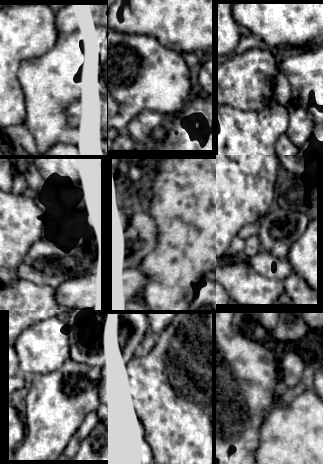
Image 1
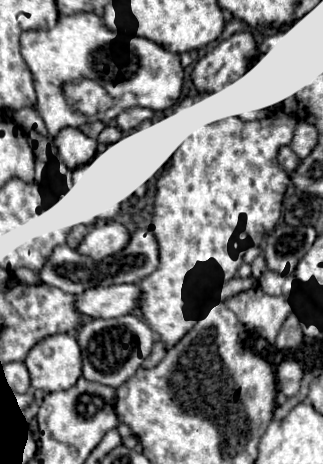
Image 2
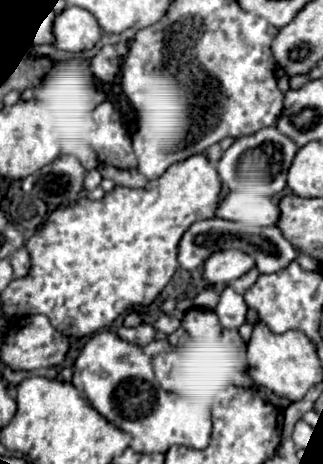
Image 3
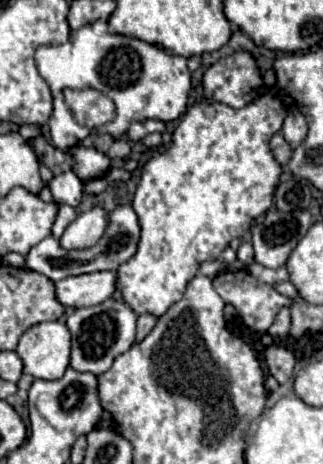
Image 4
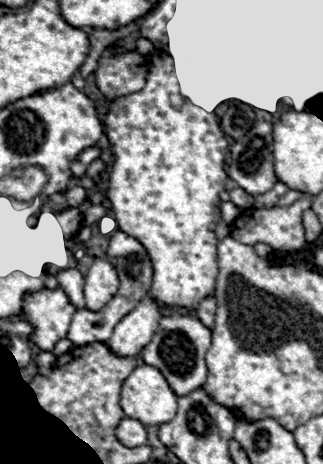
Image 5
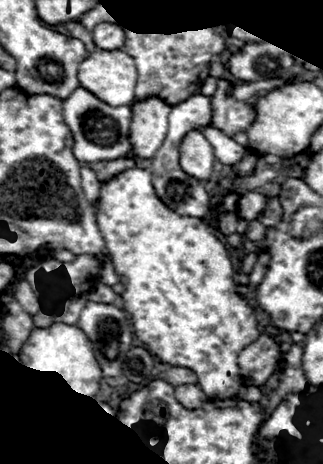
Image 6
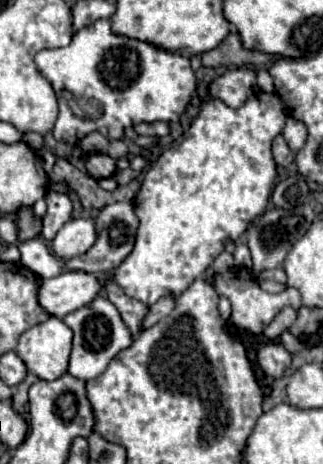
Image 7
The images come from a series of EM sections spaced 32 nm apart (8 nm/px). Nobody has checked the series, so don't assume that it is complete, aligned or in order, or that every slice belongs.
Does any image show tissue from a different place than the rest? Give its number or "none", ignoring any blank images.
none

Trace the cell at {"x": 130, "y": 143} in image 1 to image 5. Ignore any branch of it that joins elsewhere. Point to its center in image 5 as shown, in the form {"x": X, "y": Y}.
{"x": 76, "y": 196}

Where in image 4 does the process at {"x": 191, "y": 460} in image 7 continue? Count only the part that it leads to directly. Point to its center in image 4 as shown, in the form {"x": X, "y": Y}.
{"x": 182, "y": 397}

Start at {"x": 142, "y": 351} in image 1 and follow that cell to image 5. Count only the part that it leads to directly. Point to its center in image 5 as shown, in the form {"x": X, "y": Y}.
{"x": 207, "y": 309}

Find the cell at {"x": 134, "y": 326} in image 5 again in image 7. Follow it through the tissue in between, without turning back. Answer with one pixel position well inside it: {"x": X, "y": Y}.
{"x": 69, "y": 292}

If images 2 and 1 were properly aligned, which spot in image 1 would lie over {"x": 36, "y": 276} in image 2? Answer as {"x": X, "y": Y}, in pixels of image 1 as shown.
{"x": 10, "y": 272}

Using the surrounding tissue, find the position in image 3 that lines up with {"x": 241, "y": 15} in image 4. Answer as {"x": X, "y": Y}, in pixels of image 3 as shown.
{"x": 2, "y": 399}

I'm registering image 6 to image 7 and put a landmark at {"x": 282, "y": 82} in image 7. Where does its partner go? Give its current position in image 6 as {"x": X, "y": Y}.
{"x": 241, "y": 407}

